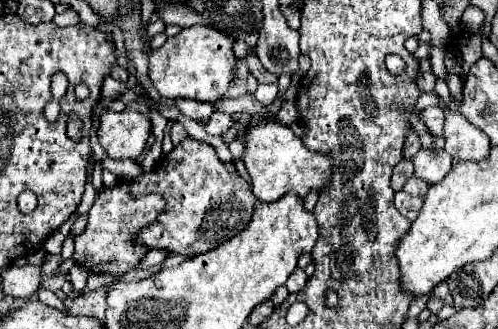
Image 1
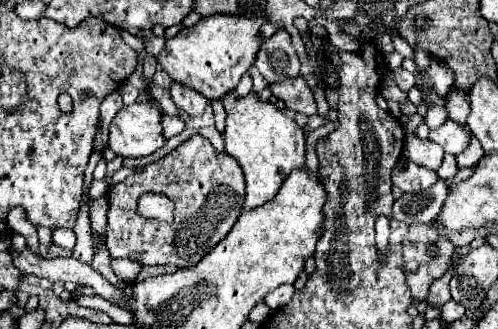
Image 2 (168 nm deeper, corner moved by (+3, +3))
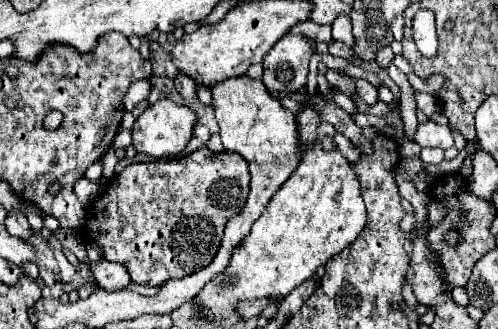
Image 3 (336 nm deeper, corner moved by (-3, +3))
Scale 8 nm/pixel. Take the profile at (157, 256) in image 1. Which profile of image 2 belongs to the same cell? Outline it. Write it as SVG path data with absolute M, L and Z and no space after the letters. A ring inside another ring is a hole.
M112 259L112 271L120 277L120 279L126 279L126 281L132 281L140 271L142 271L142 265L132 261L132 259Z

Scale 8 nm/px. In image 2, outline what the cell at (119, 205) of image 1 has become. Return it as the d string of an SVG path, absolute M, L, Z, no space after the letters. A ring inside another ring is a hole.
M146 193L138 201L138 213L144 217L150 217L150 219L172 221L172 211L174 211L172 201L158 193Z

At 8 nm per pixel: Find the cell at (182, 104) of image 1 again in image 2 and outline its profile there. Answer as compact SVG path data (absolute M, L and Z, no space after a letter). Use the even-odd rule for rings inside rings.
M172 83L170 87L170 95L172 95L172 101L186 113L190 115L202 115L206 105L208 105L208 99L204 95L200 95L198 91L182 85L182 83Z

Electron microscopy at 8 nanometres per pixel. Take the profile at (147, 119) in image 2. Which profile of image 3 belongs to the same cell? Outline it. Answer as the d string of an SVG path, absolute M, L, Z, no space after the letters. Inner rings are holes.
M160 99L150 105L132 127L132 147L138 153L144 153L154 159L170 159L178 155L192 137L192 127L196 125L196 115L184 105L178 105L170 99Z

